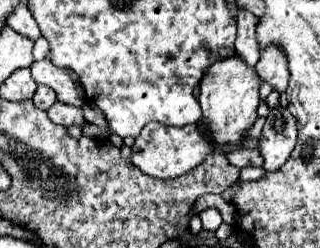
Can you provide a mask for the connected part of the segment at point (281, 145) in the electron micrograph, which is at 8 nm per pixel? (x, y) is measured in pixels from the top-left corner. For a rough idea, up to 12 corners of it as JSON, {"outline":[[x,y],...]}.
{"outline":[[287,107],[265,119],[259,153],[265,171],[279,169],[297,141]]}

